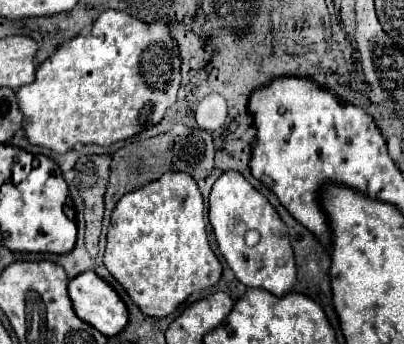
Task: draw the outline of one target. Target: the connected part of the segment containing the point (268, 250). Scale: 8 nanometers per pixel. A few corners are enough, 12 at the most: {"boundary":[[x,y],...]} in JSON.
{"boundary":[[239,171],[209,197],[235,277],[277,297],[297,267],[279,213]]}

